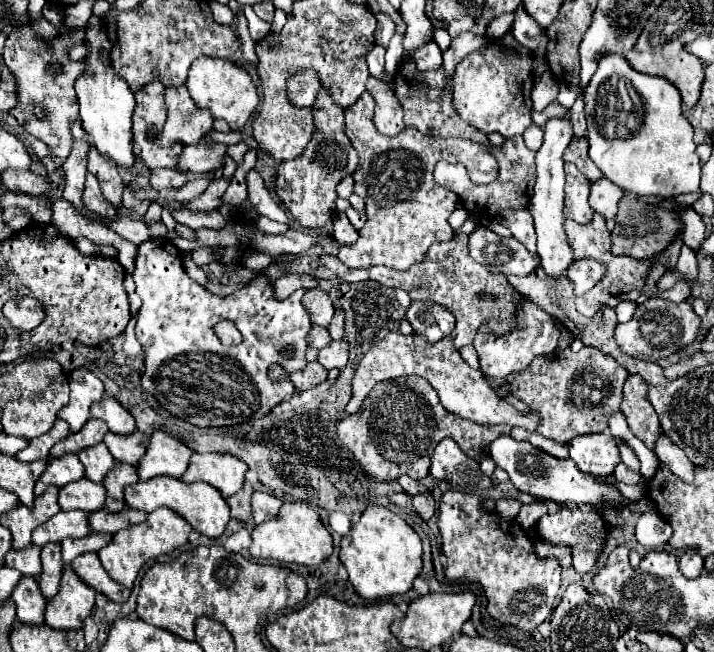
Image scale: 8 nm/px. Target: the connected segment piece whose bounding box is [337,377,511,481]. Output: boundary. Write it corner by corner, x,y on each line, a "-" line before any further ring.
401,377
377,383
357,415
339,421
337,431
343,445
349,447
349,451
369,475
381,481
391,481
401,475
409,475
413,479
427,477
431,445
437,447
437,443
445,437
451,437
471,459
483,461
489,457
489,445
485,443
491,443
499,435
509,435
511,427
477,425
451,415
441,407
435,389
423,377

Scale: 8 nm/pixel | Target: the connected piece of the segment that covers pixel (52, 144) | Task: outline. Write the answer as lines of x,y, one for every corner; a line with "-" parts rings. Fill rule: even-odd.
39,19
39,21
23,25
19,31
13,31
7,37
5,47
3,47
3,61
15,77
17,97
19,97
17,107
13,107
13,111
9,111
9,113
25,127
27,133
41,139
51,149
51,153
61,161
67,159
67,155
71,151
71,145
73,145
71,121
79,117
77,95
75,95
73,83
83,71
83,63
79,65
79,63
71,63
67,59
67,49
71,45
81,43
81,41
83,41
83,29
67,33
65,25
55,29
45,19
-
51,61
59,61
65,69
61,69
61,73
57,73
57,75
47,73
47,65
-
37,103
45,103
45,107
47,107
47,117
45,119
35,117
33,107

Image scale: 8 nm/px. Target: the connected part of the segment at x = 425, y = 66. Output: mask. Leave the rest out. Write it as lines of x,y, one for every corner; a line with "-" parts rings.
435,41
427,43
425,47
421,47
415,53
415,63
417,63
417,71
435,71
441,67
441,51
437,47

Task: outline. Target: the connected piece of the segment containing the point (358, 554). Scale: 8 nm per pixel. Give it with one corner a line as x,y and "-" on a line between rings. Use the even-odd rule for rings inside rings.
369,505
361,513
359,521
353,523
351,531
341,539
339,549
339,561
347,569
349,583
367,601
407,593
413,579
421,573
421,555
423,547
419,535
399,515
381,505

